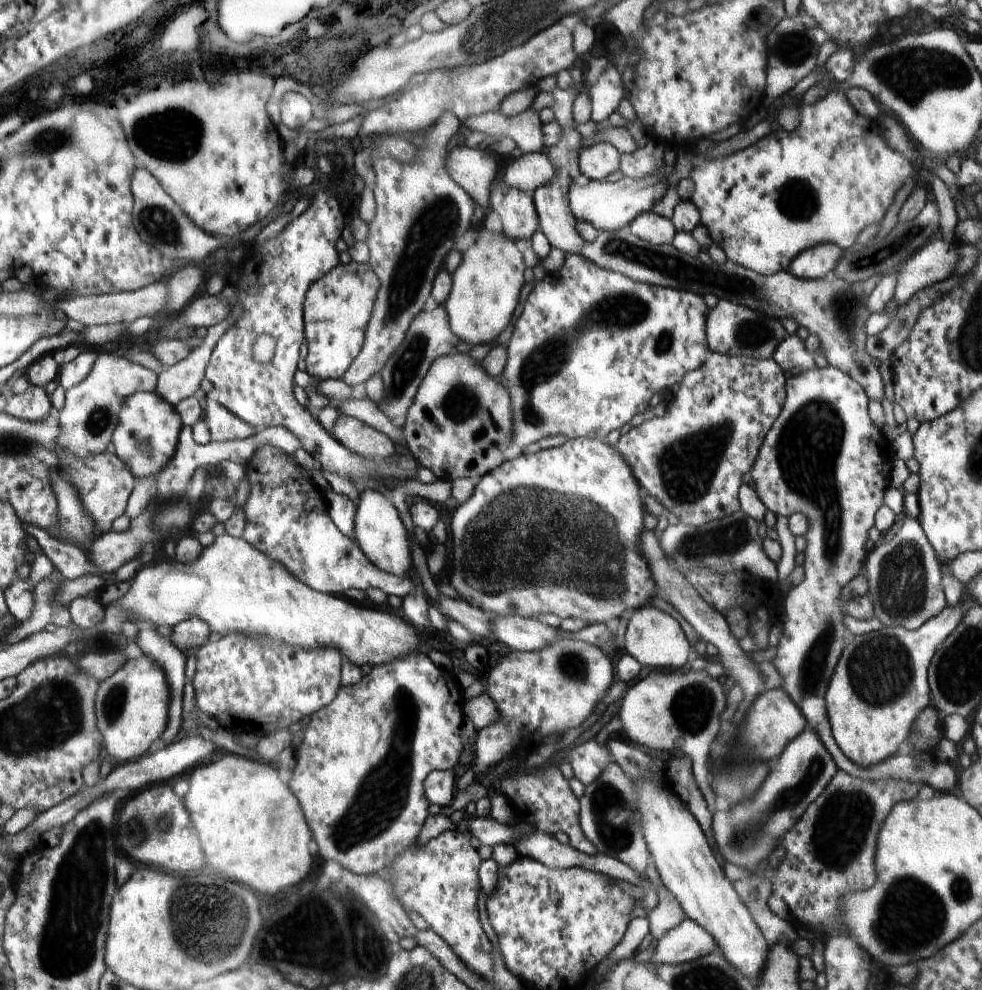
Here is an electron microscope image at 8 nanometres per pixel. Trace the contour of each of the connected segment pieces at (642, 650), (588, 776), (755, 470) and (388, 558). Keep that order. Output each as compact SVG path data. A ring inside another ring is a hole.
M657 603L640 606L631 613L623 638L626 652L638 660L642 667L648 666L652 671L684 668L692 650L682 626L670 616L669 610Z
M588 741L574 747L568 755L568 761L572 765L574 776L585 787L600 778L611 759L613 757L606 744Z
M826 365L824 368L816 367L812 370L803 370L799 374L790 375L790 380L786 386L785 409L782 410L776 423L770 429L768 436L765 437L765 442L762 444L762 458L757 458L757 461L754 462L754 466L752 466L752 470L750 470L750 474L748 475L749 483L768 510L774 512L775 515L783 515L784 517L789 517L794 513L805 514L805 517L809 518L810 523L809 532L805 534L806 548L804 550L805 558L802 564L805 578L798 586L794 586L794 588L788 592L786 604L784 604L784 608L786 609L786 622L783 622L778 629L780 641L777 644L777 653L770 662L774 664L774 668L778 670L778 674L780 674L780 678L782 678L780 688L785 690L786 694L790 695L790 700L800 708L802 716L804 716L810 728L818 734L818 738L822 740L822 744L826 746L826 750L829 750L830 754L833 754L833 759L834 762L837 763L838 771L845 772L854 778L861 778L867 781L888 780L892 778L892 780L906 780L906 782L922 782L922 784L932 790L932 793L956 793L956 768L947 761L938 762L938 764L932 762L932 764L930 764L930 762L924 762L924 759L918 760L914 754L903 750L898 752L894 757L886 758L886 761L878 762L878 765L868 766L868 768L854 764L834 740L832 723L829 721L827 701L829 684L833 678L834 666L836 666L836 662L839 661L838 658L841 658L840 652L844 652L845 650L844 632L848 632L848 630L844 628L844 624L842 624L842 622L844 622L844 616L846 615L844 611L845 602L842 602L842 610L840 610L840 600L838 600L838 598L840 598L842 588L857 574L860 574L860 568L862 568L862 564L864 564L864 556L866 556L866 552L864 552L864 542L868 540L868 530L874 526L874 512L877 512L880 506L882 506L882 496L884 496L886 480L888 480L888 476L892 474L892 460L894 460L895 450L890 448L891 445L892 444L888 444L888 442L884 442L882 434L874 428L874 424L872 424L870 418L868 418L868 395L865 393L864 387L857 380L850 378L850 375L845 371Z
M366 490L360 494L360 502L356 503L356 522L354 522L354 538L369 561L376 564L388 574L396 576L406 576L406 572L412 566L412 556L410 556L410 540L408 532L404 528L402 521L407 519L405 508L396 506L381 491Z

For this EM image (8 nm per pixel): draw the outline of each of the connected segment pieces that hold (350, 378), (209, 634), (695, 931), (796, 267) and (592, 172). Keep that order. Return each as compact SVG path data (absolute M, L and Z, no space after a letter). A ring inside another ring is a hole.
M444 112L430 132L422 133L427 146L418 147L414 162L398 162L388 156L370 158L376 174L373 190L376 216L368 224L370 234L365 241L370 250L368 263L377 273L381 286L364 348L345 374L344 382L350 386L368 381L385 368L386 362L405 341L413 318L424 310L432 280L446 254L454 249L456 238L466 234L472 224L474 199L446 170L446 144L459 128L461 122L454 112Z
M196 616L174 626L170 639L186 656L192 656L215 636L210 624Z
M686 917L682 924L668 930L666 936L662 936L656 942L654 956L650 958L652 964L664 962L664 964L684 964L684 962L693 962L705 954L718 950L716 940L696 924L694 920Z
M820 244L794 258L788 271L798 278L820 279L834 270L840 254L840 247L836 244Z
M594 142L590 148L580 150L580 172L594 181L602 182L620 168L620 153L608 142Z

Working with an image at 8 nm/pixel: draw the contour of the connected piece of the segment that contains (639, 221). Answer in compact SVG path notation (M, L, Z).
M658 213L639 214L628 225L630 232L656 246L670 246L677 230L670 219Z

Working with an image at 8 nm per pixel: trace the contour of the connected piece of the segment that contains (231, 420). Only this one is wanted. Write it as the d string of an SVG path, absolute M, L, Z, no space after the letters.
M206 396L206 417L208 426L212 430L212 442L226 442L226 440L244 440L256 433L253 426L234 416L218 398Z

